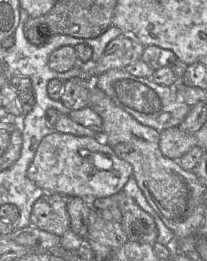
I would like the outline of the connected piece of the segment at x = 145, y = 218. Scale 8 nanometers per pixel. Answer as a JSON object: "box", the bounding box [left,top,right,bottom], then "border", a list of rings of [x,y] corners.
{"box":[110,191,158,244],"border":[[[123,191],[110,197],[116,201],[121,211],[121,225],[128,240],[142,244],[155,244],[158,230],[153,218]]]}

